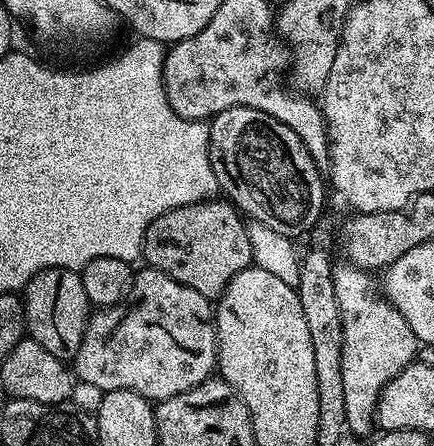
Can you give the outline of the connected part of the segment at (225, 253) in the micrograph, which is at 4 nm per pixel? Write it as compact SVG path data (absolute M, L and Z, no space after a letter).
M222 197L203 199L200 203L177 207L156 217L156 221L152 221L152 225L146 231L141 253L141 258L146 259L145 262L149 266L172 277L180 285L188 285L188 289L196 289L196 293L211 301L217 300L224 288L232 281L232 277L236 277L236 273L251 266L253 257L254 250L247 220L233 203Z

